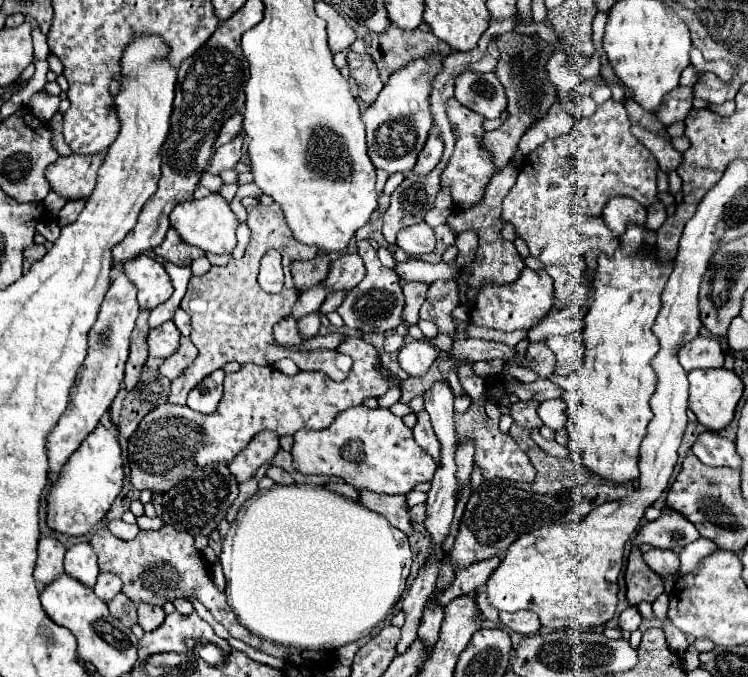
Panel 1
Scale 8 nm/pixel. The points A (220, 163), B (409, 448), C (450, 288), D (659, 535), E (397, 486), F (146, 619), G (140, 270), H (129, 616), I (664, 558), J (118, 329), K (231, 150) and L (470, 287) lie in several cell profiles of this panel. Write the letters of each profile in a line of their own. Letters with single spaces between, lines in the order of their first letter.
A K
B E
C
D
F
G
H
I
J
L

